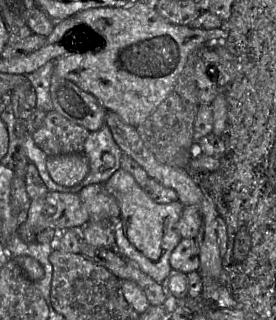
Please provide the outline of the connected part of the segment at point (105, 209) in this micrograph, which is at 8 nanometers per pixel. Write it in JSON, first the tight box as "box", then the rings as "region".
{"box":[79,184,120,221],"region":[[[91,184],[79,192],[82,205],[89,214],[89,221],[119,217],[120,208],[116,199],[107,192],[104,184]]]}

